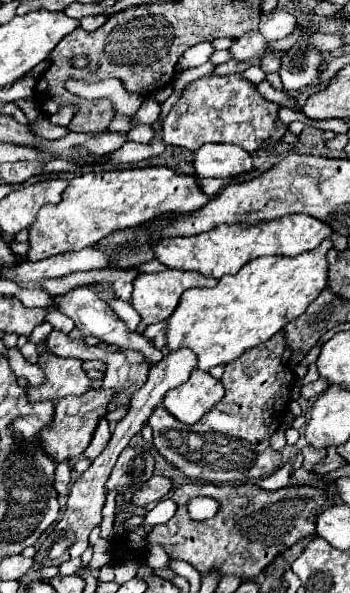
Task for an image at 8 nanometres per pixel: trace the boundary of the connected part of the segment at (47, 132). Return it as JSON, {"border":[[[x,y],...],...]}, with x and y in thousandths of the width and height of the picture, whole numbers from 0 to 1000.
{"border":[[[111,196],[106,206],[89,209],[89,219],[94,219],[106,229],[129,233],[129,236],[157,236],[157,233],[180,233],[180,229],[203,226],[203,219],[197,219],[191,212],[157,212],[157,209],[146,209],[146,206],[134,202],[134,196]]]}

